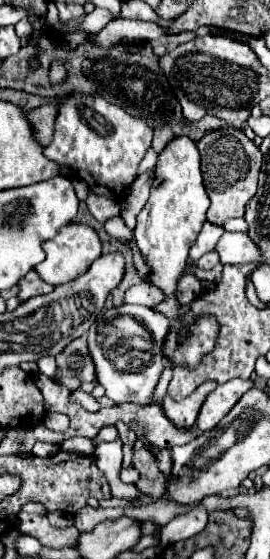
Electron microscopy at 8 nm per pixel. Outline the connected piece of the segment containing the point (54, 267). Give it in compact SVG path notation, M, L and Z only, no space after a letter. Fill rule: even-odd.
M67 224L65 228L59 230L59 234L55 238L43 242L43 248L45 248L47 258L41 264L37 264L35 270L39 272L39 276L45 282L49 282L53 286L75 280L77 276L85 274L89 270L89 266L101 256L101 240L99 240L97 232L87 224Z

